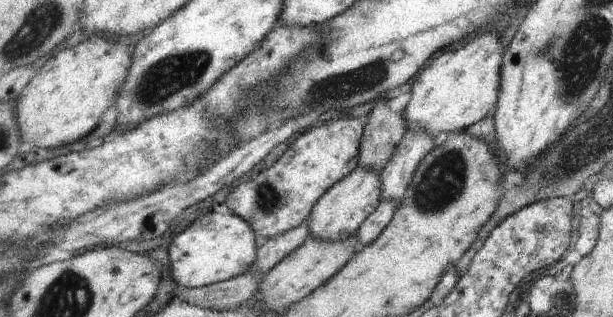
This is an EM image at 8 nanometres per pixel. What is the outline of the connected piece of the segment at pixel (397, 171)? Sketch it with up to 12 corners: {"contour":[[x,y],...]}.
{"contour":[[407,132],[382,169],[381,201],[400,202],[435,136]]}

